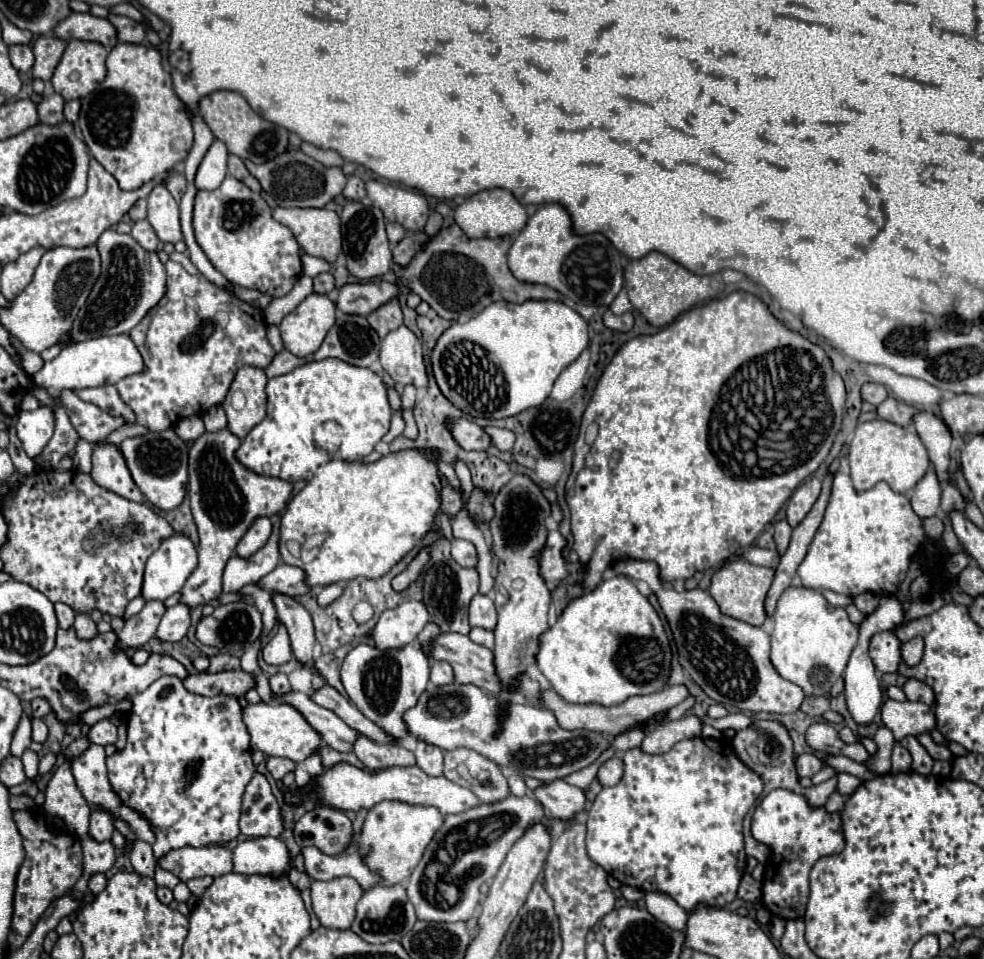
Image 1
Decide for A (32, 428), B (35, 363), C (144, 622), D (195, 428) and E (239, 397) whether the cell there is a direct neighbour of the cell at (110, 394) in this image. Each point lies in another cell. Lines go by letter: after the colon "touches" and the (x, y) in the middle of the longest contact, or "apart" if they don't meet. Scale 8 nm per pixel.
A: apart
B: apart
C: apart
D: apart
E: apart

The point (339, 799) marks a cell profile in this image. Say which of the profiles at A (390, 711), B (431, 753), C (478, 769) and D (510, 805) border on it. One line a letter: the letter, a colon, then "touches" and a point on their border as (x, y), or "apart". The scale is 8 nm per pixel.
A: apart
B: touches (426, 772)
C: touches (462, 786)
D: touches (463, 811)

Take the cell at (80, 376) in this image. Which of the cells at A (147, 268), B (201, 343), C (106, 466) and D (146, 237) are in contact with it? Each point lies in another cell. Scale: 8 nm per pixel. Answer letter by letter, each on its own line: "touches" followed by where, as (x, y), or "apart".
A: touches (98, 336)
B: touches (141, 358)
C: apart
D: apart

